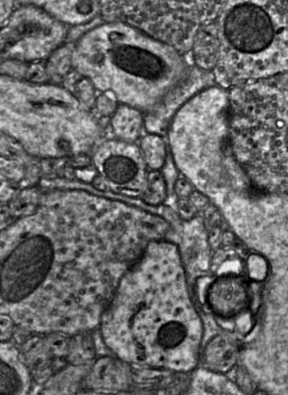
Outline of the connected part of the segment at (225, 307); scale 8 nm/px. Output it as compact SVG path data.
M222 275L215 279L207 293L212 315L233 317L248 312L247 280L238 275Z

